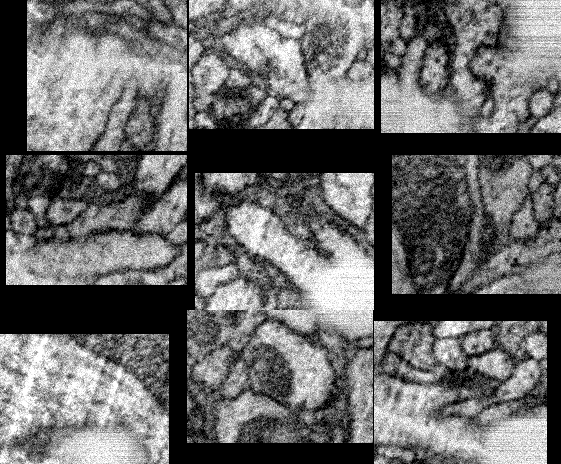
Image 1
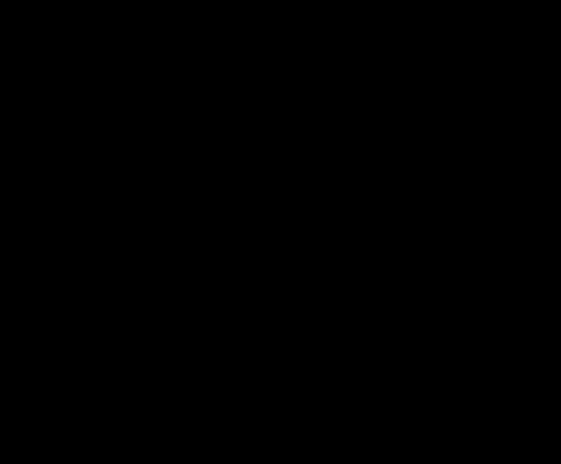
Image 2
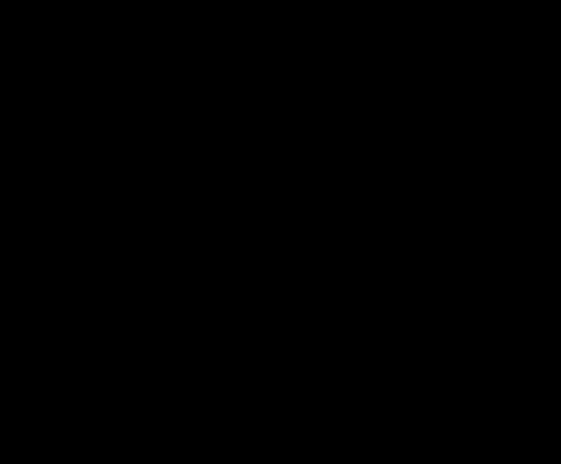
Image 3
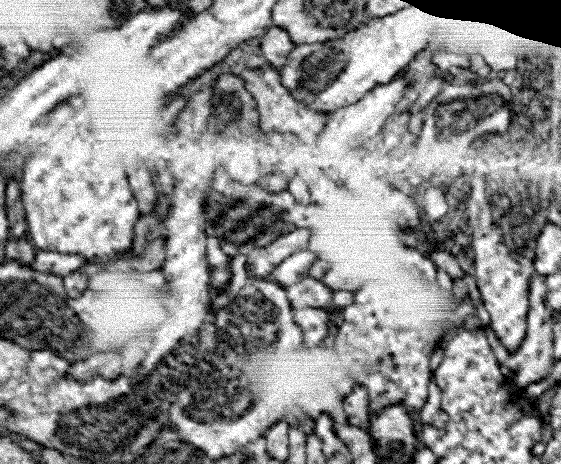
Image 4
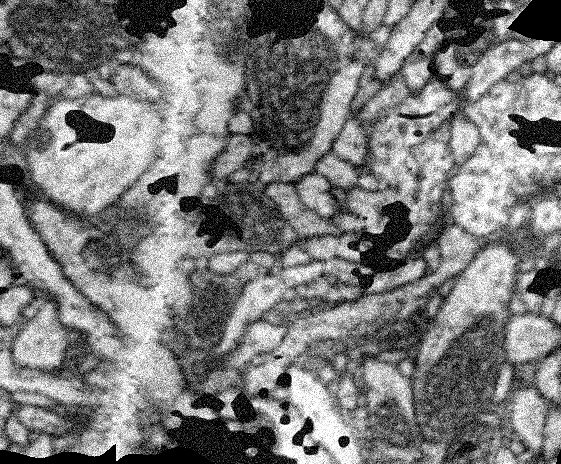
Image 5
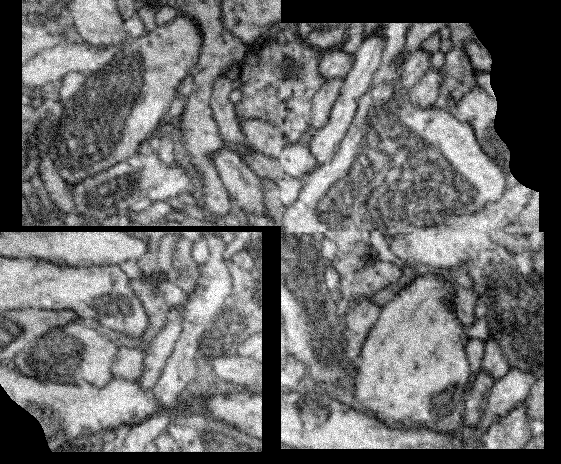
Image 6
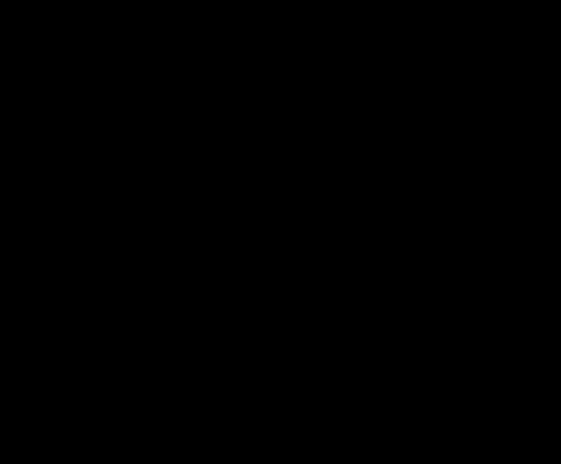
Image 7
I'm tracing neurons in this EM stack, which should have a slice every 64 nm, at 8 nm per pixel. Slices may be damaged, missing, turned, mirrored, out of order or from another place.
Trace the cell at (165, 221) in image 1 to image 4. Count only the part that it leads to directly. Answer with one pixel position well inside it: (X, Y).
(533, 361)

